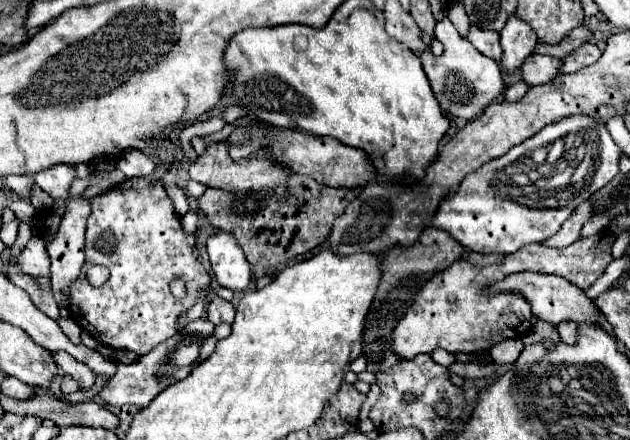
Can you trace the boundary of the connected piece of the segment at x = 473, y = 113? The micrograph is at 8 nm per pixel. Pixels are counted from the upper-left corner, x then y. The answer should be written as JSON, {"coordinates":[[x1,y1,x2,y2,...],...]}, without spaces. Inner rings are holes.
{"coordinates":[[442,18,436,24,436,38,444,44,444,54,434,56,430,50,420,54,424,72,432,84,432,92,438,98,444,114,466,120,476,118,492,100,502,98,506,90,500,66,494,60,482,56,468,40,464,40,448,18]]}

